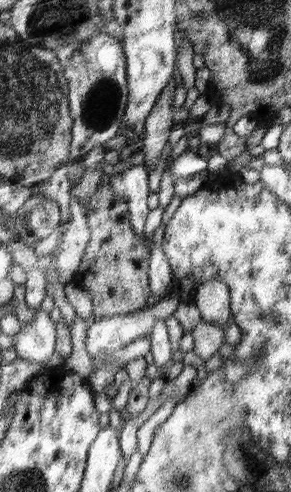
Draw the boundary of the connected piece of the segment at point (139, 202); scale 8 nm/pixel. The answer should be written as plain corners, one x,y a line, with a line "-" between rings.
144,164
131,166
120,174
110,178
110,186
123,198
127,199
128,211
131,216
131,226
136,234
143,238
144,226
148,226
148,214
152,214
152,174
146,171

